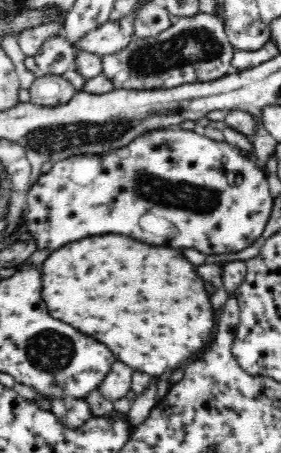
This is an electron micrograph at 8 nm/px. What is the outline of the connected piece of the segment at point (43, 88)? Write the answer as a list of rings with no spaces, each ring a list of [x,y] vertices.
[[[44,75],[36,76],[29,87],[29,94],[32,104],[60,106],[68,102],[76,94],[76,90],[62,75]]]

